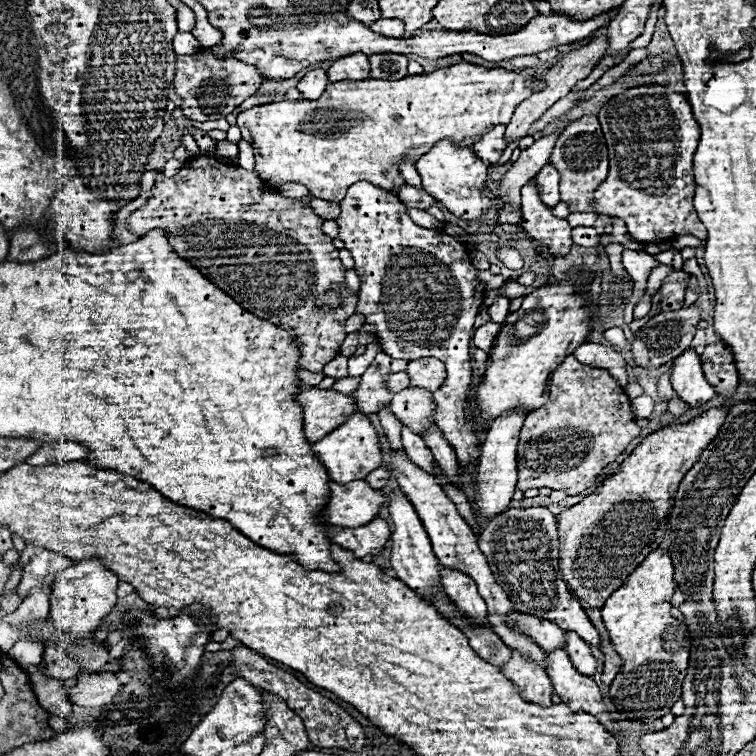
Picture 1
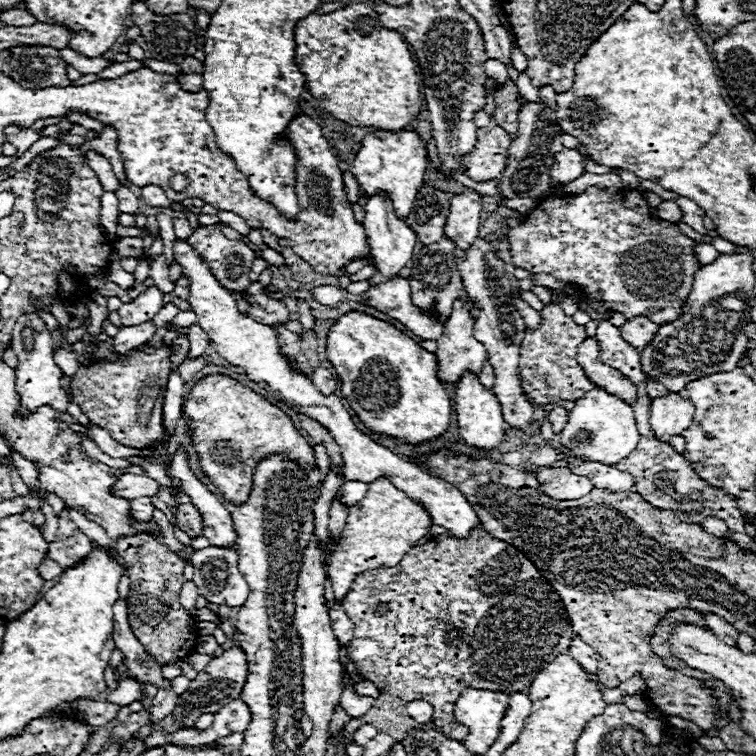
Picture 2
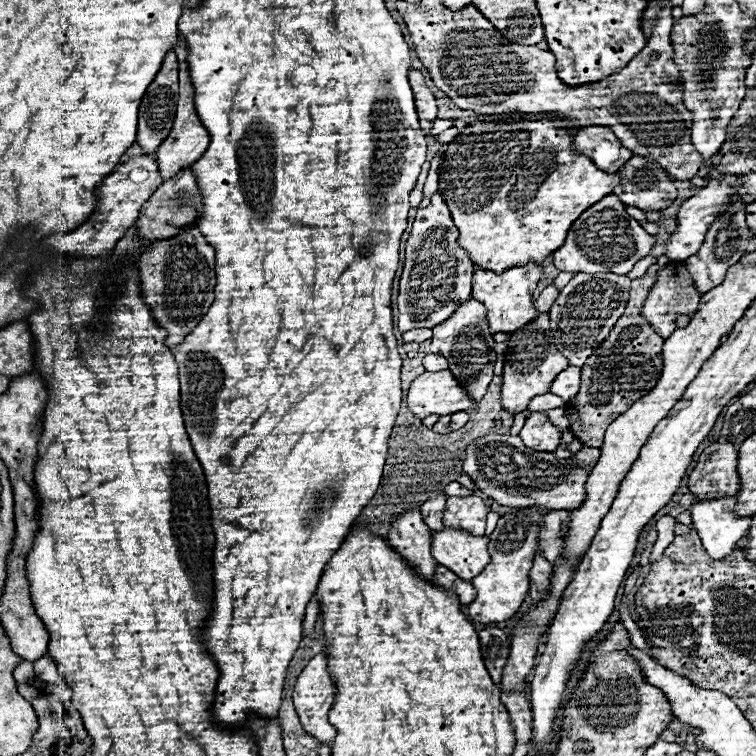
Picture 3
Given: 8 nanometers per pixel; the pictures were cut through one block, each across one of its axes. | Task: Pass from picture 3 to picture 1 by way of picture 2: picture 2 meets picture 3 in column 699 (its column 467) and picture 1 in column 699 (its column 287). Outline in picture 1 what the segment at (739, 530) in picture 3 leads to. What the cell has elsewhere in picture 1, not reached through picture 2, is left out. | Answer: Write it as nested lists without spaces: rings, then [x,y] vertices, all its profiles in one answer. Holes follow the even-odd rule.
[[[692,348],[684,350],[678,358],[674,358],[670,382],[678,398],[682,398],[690,406],[708,402],[716,394],[714,386],[710,386],[708,380],[704,378],[700,356]]]

